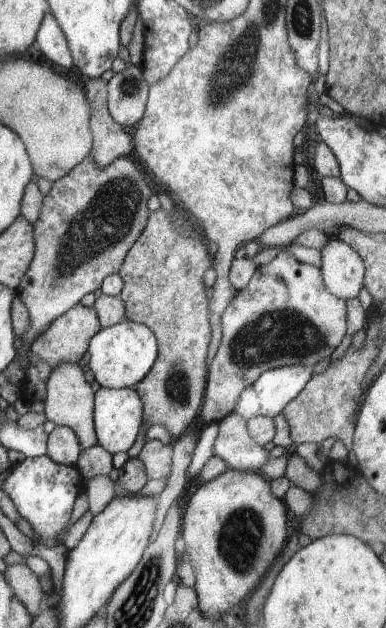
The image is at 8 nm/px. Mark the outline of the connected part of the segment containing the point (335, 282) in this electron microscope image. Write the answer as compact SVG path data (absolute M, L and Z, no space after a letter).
M336 237L320 251L322 280L325 287L340 300L356 298L365 286L364 261L356 250Z

